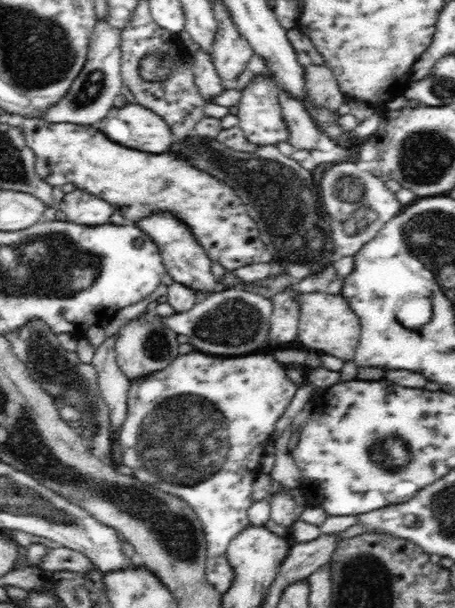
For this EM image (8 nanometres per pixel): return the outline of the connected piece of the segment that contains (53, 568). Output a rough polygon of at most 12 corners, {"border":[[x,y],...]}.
{"border":[[50,548],[39,567],[50,572],[96,569],[83,553]]}

